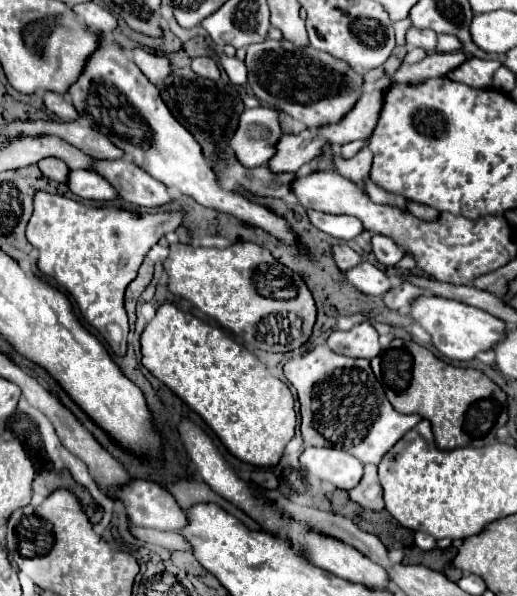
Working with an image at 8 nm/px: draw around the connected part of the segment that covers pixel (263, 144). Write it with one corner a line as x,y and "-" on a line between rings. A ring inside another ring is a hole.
246,109
240,115
240,125
234,133
232,149
236,151
238,161
242,161
246,167
260,167
274,157
280,135
282,129
276,109

